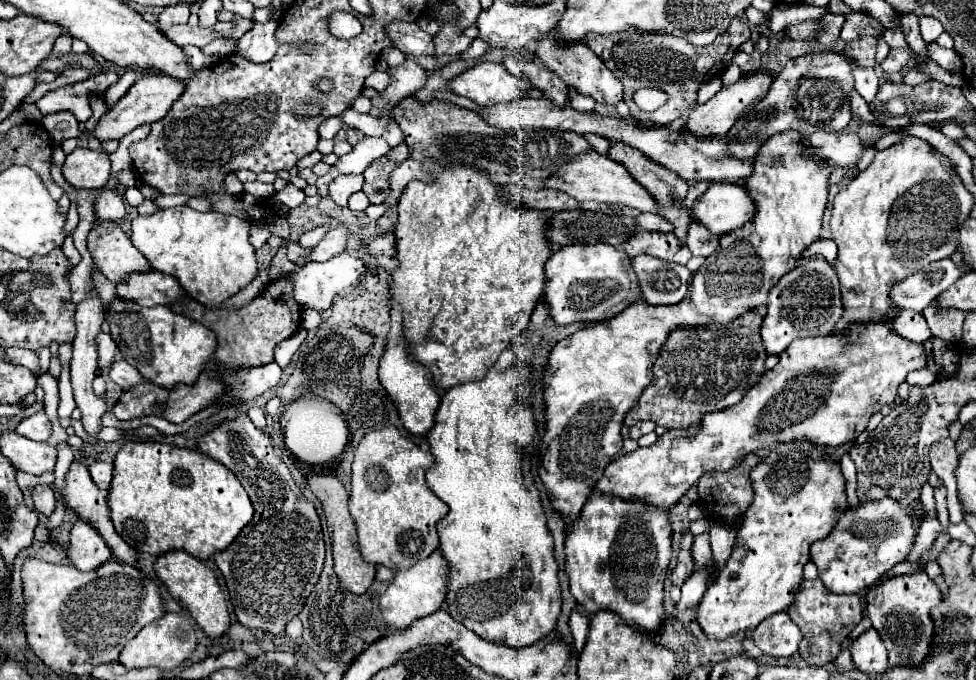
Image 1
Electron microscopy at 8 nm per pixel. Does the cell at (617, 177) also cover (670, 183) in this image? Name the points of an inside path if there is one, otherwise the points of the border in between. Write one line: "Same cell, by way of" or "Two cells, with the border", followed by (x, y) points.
Two cells, with the border (612, 159), (624, 166), (630, 173), (630, 176), (635, 178), (636, 182), (643, 186), (656, 201)

